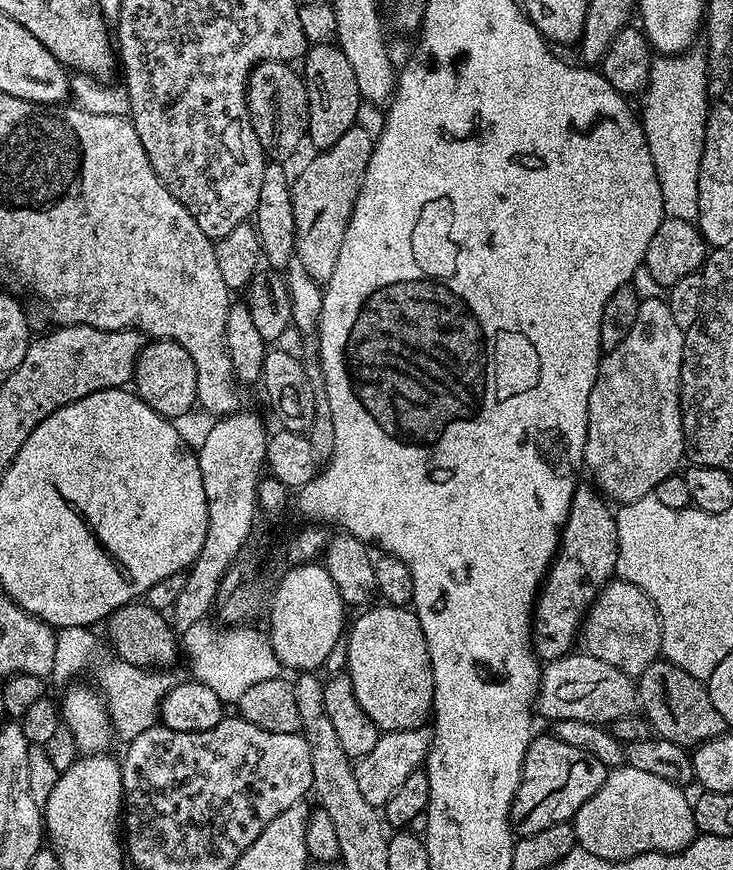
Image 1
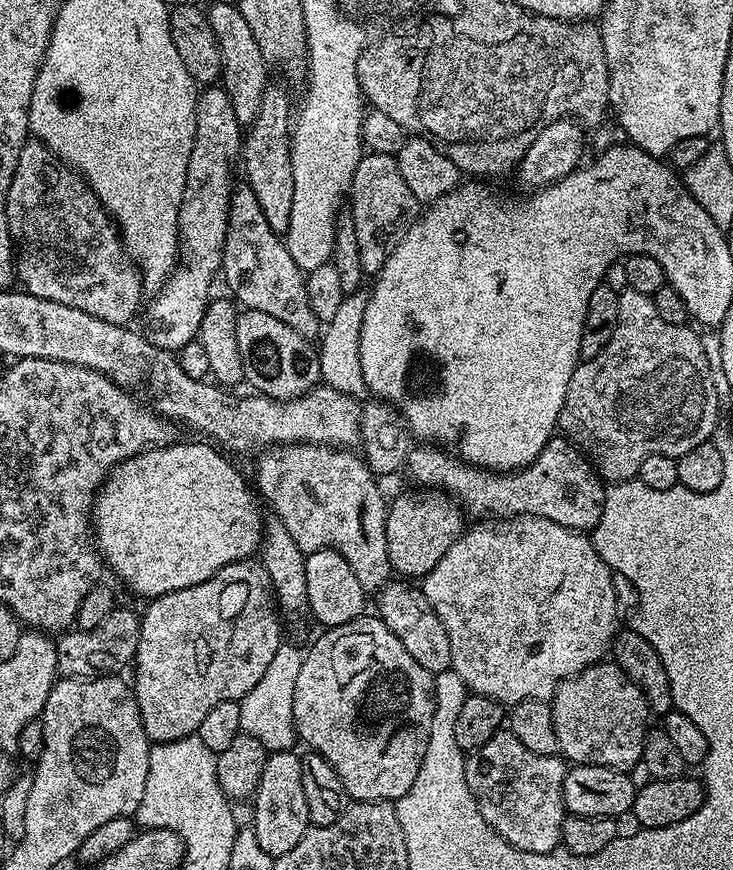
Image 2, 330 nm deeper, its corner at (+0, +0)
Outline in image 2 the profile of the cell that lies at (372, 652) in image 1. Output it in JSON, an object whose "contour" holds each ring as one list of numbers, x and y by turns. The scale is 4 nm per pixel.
{"contour":[[365,614,357,620,351,620,337,628,329,628,321,631,321,636,312,644,312,649,304,652,302,670,298,674,298,683,294,685,294,722,296,723,296,734,301,741,308,743,307,747,317,752,342,778,342,786,348,791,353,801,363,802,366,800,387,800,395,802,414,786,414,778,418,778,418,770,422,766,422,758,426,754,426,742,430,734,430,718,432,717,432,682,433,673,422,670,410,653,402,647,402,642,389,628,382,623,375,615]]}

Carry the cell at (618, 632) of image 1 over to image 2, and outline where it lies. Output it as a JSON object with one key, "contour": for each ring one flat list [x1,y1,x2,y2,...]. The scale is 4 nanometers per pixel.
{"contour":[[541,516,500,518,495,523,476,522,473,524,476,525,473,528,471,525,456,539,454,546,450,546,450,550,442,554,438,566,434,566,434,570,430,570,422,580,426,598,430,606,434,606,434,614,442,618,442,626,446,626,446,635,450,637,451,667,462,677,462,682,466,682,469,693,485,696,505,706,511,706,523,700,551,701,552,695,562,681,578,675,592,664,601,663,609,655,612,639,616,637,618,631,615,584,617,581,614,579,614,573,606,562,602,562,598,550,583,531,567,528,558,522,550,522]]}

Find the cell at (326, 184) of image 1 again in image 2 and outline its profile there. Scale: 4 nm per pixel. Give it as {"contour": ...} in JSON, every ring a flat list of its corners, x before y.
{"contour":[[377,152,361,155,352,175,350,200,351,196,350,211,354,218,354,230,358,230,361,270,365,274,375,274,382,270,388,253,393,247,393,238,399,237,408,225,413,223,412,211,418,208,418,202,410,194,410,186,402,182,402,174,396,165,396,157]]}

